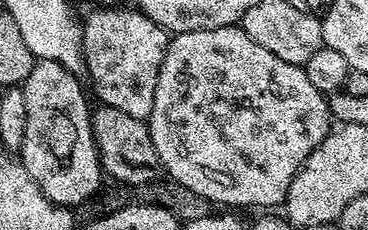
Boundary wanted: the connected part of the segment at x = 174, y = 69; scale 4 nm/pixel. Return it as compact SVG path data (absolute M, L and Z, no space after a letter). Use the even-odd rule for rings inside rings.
M233 26L231 28L215 28L214 30L190 30L189 32L175 33L169 39L168 49L164 55L164 61L162 62L162 70L158 74L158 86L154 90L154 110L150 110L148 119L146 121L148 129L150 130L150 138L154 142L154 150L156 151L156 158L160 161L160 165L163 171L168 171L168 176L176 184L181 184L188 192L193 192L196 196L201 196L204 200L209 200L212 204L220 204L216 206L227 206L232 210L241 210L240 208L264 208L260 210L272 210L275 206L283 205L286 194L290 188L290 182L294 180L298 174L300 167L306 162L306 158L310 158L310 154L316 149L318 145L327 138L330 129L334 124L334 113L330 107L330 100L325 93L319 92L312 83L310 78L306 78L303 67L298 64L291 64L290 62L282 62L282 58L278 58L278 54L270 54L270 50L266 50L266 46L258 46L258 42L254 42L254 38L250 38L250 34L246 34L244 29L239 26Z

